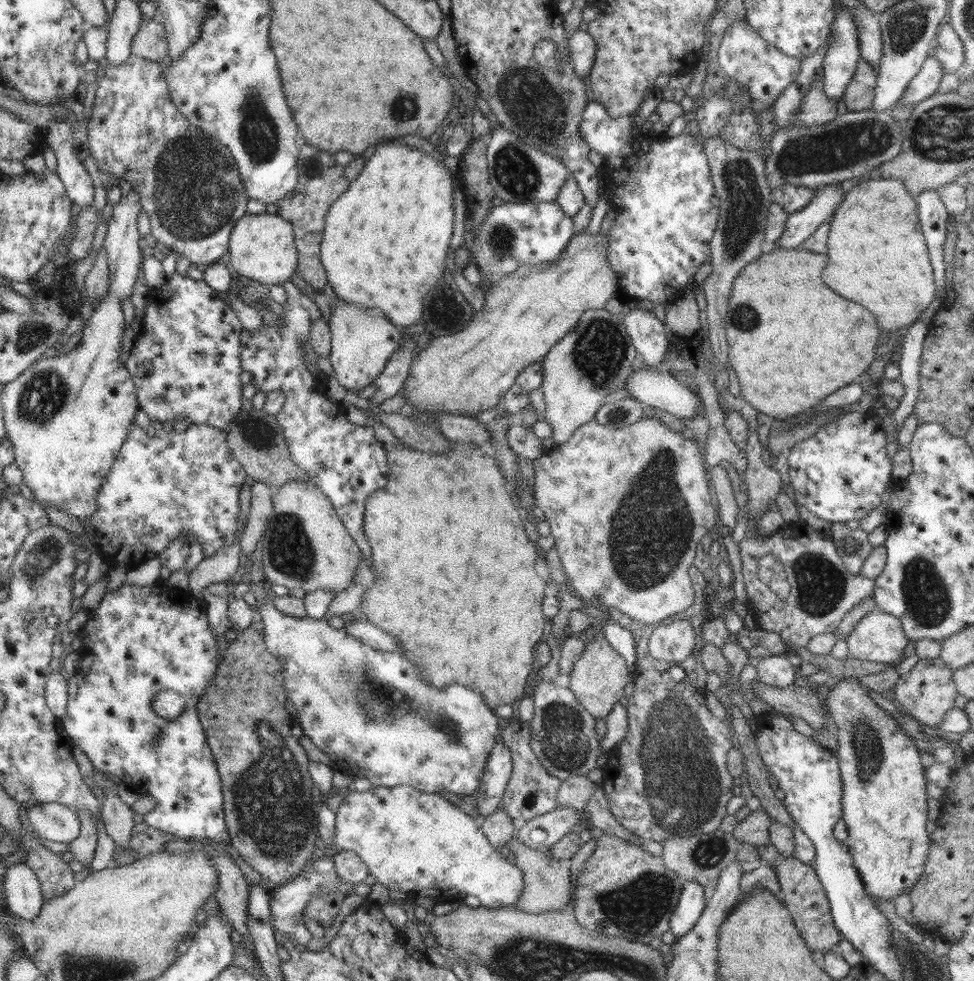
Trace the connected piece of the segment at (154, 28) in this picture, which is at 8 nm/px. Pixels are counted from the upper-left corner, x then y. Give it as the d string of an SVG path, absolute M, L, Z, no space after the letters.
M158 18L144 19L134 35L131 51L132 55L160 64L164 56L168 56L168 47L163 23Z

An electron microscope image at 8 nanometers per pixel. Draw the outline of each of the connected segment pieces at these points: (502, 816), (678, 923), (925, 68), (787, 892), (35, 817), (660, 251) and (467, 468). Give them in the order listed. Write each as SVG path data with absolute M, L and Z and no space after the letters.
M499 807L492 814L484 817L480 821L481 831L486 835L489 843L501 849L504 845L516 836L519 824L512 819L504 809Z
M684 881L678 904L669 920L669 929L676 940L692 930L706 906L707 896L708 892L701 884L694 881Z
M930 54L920 67L918 74L906 87L904 96L898 100L900 105L916 105L938 91L938 84L944 75L939 61Z
M771 843L758 847L757 851L760 860L774 867L781 888L779 897L791 913L793 923L805 940L807 947L812 951L820 950L824 954L830 950L836 950L836 945L840 942L842 936L834 926L829 900L814 866L806 864L794 856L785 857L781 855Z
M57 802L24 804L34 830L46 840L69 843L78 838L81 822L77 814Z
M589 101L582 114L580 133L586 145L604 159L600 172L605 182L605 197L611 203L608 212L614 210L618 214L607 242L608 262L619 276L620 295L635 304L657 302L664 305L679 299L698 268L711 261L710 242L717 227L719 198L704 146L695 136L683 133L670 138L649 136L642 130L637 133L633 128L634 118L612 119L600 103Z
M450 442L449 449L442 454L422 452L406 447L404 444L390 446L387 449L388 482L384 488L372 491L365 502L363 531L372 551L372 572L375 574L375 581L374 585L364 593L364 600L359 610L366 615L370 624L402 640L400 644L406 648L400 652L404 654L406 660L412 660L412 664L420 668L420 676L424 676L424 680L428 680L430 684L436 684L440 688L447 687L449 684L471 688L480 694L491 712L494 712L500 704L510 705L525 692L524 686L528 682L526 678L530 676L535 660L535 648L544 634L546 620L542 614L542 598L544 598L544 588L547 582L534 570L534 562L539 557L536 556L537 545L534 546L524 534L522 518L520 518L518 508L514 508L512 504L514 498L510 498L512 494L507 482L502 477L499 466L494 463L494 459L482 453L474 443Z

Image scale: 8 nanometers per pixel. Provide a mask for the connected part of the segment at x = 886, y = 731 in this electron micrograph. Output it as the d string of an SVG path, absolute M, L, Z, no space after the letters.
M856 676L848 677L848 679L844 679L844 681L840 681L836 687L831 687L828 689L830 693L828 693L828 698L822 700L822 704L828 708L828 712L832 715L833 722L836 724L836 739L838 740L838 748L836 752L836 756L839 758L839 769L841 772L841 779L843 787L842 789L842 798L841 803L843 806L842 809L842 820L845 822L847 828L847 839L845 840L845 845L848 847L849 853L853 858L853 865L858 870L860 874L860 879L864 883L865 891L869 897L878 897L884 898L884 900L894 900L897 894L902 892L909 891L914 884L916 884L916 880L920 879L920 875L922 875L922 871L924 871L924 865L928 856L928 849L930 844L930 829L931 825L928 821L928 813L927 813L927 802L926 799L929 795L926 793L926 783L927 779L925 776L925 769L922 766L922 755L920 755L920 751L918 751L918 747L916 747L913 740L915 738L908 737L904 731L902 731L898 723L890 715L888 711L878 707L870 695L868 695L868 688L863 686L859 681L859 678Z

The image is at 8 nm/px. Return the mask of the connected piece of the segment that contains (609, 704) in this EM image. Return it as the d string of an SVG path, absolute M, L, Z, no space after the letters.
M601 633L585 643L584 653L572 668L568 688L573 690L578 702L594 718L605 719L624 695L624 686L628 684L631 672L626 667L626 660L612 649Z

